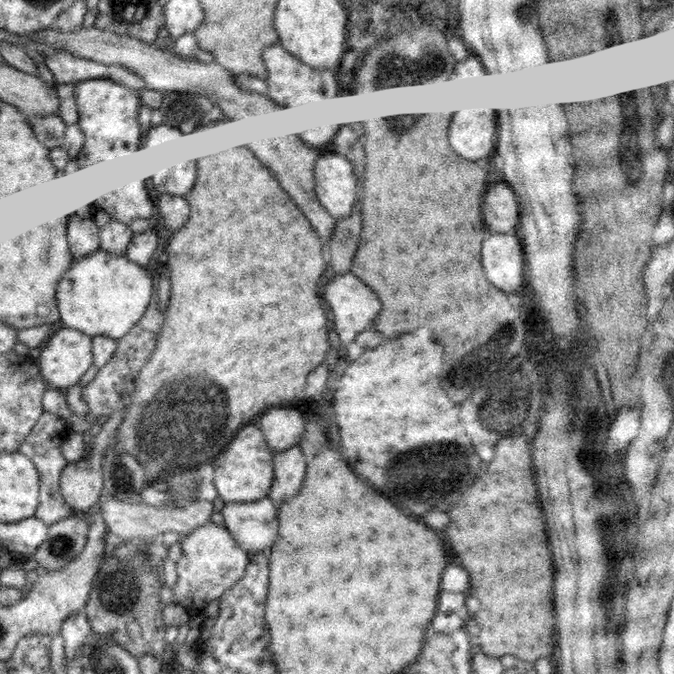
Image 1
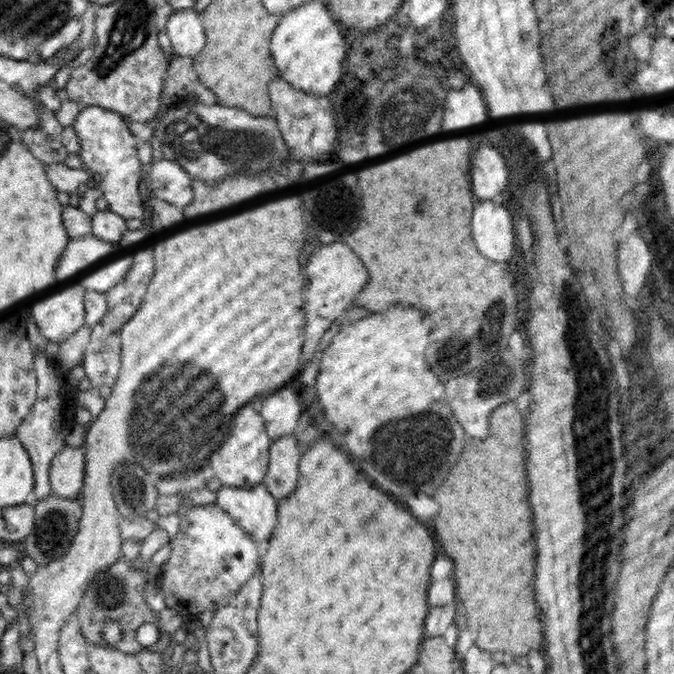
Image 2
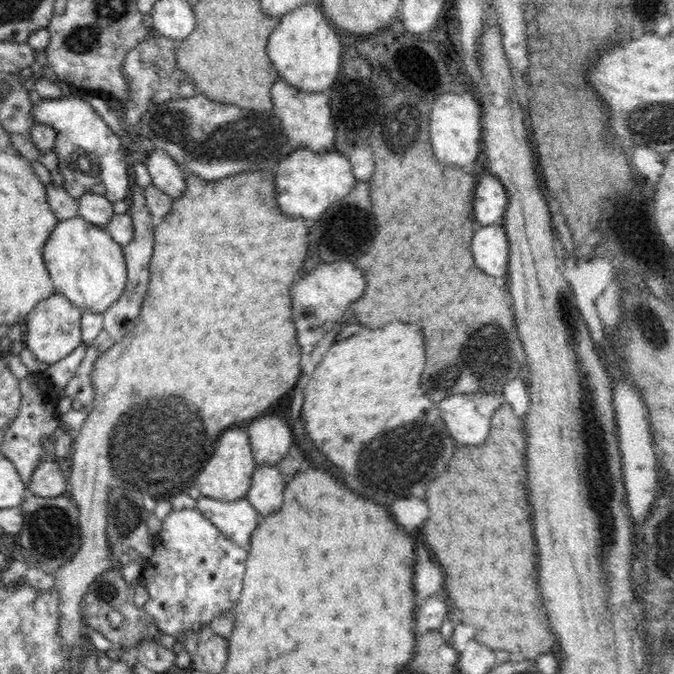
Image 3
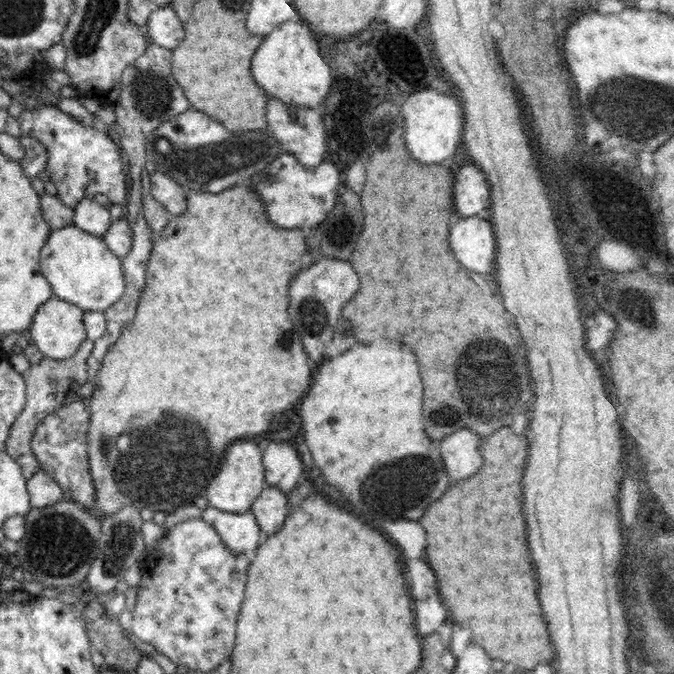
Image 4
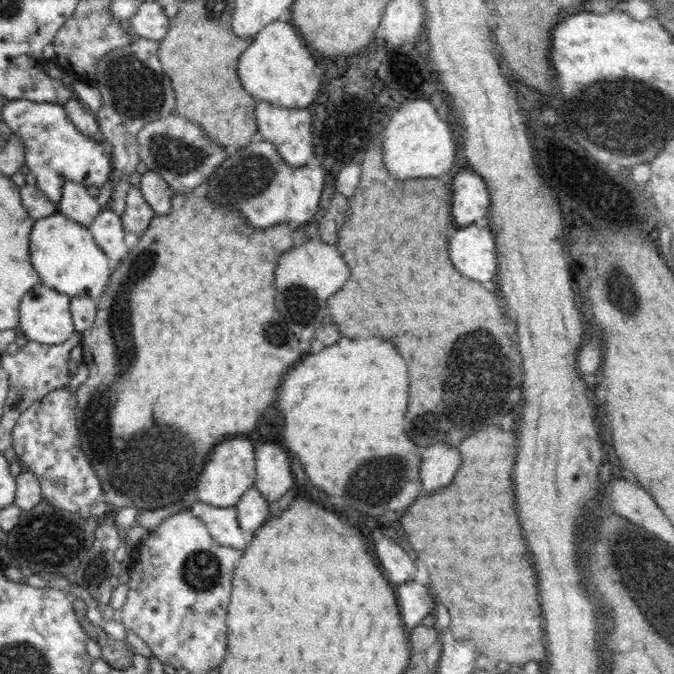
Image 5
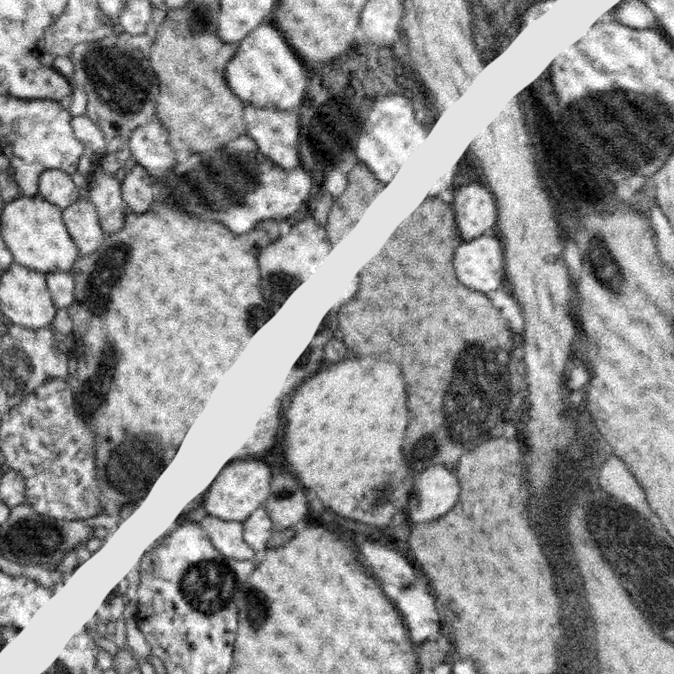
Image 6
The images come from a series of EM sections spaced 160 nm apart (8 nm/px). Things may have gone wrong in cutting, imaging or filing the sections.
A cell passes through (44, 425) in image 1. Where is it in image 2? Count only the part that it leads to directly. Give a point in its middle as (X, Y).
(43, 434)

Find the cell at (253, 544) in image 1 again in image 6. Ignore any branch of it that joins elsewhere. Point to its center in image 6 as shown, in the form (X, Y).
(227, 535)

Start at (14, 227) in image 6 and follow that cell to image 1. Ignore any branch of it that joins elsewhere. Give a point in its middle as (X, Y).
(107, 296)

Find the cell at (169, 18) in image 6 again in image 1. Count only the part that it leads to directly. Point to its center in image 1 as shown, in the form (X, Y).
(239, 4)

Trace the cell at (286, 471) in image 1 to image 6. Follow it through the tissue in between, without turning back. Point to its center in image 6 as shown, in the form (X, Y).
(257, 528)

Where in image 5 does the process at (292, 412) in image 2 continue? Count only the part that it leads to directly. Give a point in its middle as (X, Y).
(274, 478)

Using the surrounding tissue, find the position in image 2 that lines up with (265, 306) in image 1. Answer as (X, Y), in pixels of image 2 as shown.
(255, 277)

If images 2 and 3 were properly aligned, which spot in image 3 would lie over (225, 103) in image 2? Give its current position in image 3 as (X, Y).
(227, 89)

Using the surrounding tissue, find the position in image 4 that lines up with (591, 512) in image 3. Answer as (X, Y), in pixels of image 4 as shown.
(589, 519)

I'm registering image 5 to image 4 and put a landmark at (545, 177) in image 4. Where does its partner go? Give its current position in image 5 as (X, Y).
(551, 185)

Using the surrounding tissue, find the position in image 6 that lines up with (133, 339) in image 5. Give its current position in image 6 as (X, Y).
(119, 327)

